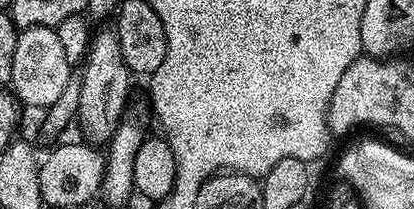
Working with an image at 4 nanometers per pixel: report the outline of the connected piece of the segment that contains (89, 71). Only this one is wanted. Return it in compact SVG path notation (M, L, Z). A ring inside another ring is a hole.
M107 28L94 35L91 39L91 49L82 65L81 73L81 96L79 97L79 113L77 115L77 127L84 139L96 147L103 148L110 143L119 127L120 122L124 121L125 114L123 109L127 106L127 97L131 94L131 81L133 75L127 69L119 36L114 29Z

